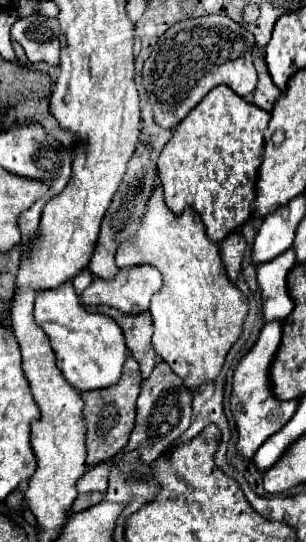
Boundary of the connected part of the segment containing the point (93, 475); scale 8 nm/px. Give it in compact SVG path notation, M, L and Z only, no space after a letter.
M108 461L102 465L96 465L86 471L86 475L78 481L78 491L88 493L88 491L106 491L108 489L108 473L110 467L118 465L116 461Z

